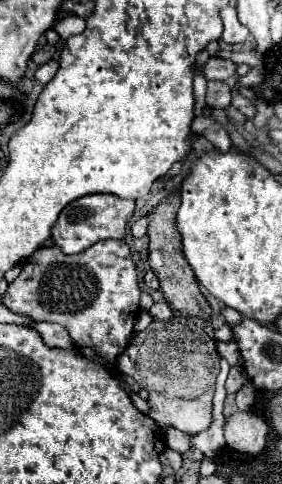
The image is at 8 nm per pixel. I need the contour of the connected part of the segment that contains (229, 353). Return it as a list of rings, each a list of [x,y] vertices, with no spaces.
[[[235,339],[231,341],[231,343],[217,343],[217,347],[219,347],[219,353],[231,363],[231,365],[241,365],[241,355],[239,355],[239,347],[237,347],[237,343],[235,343]]]

